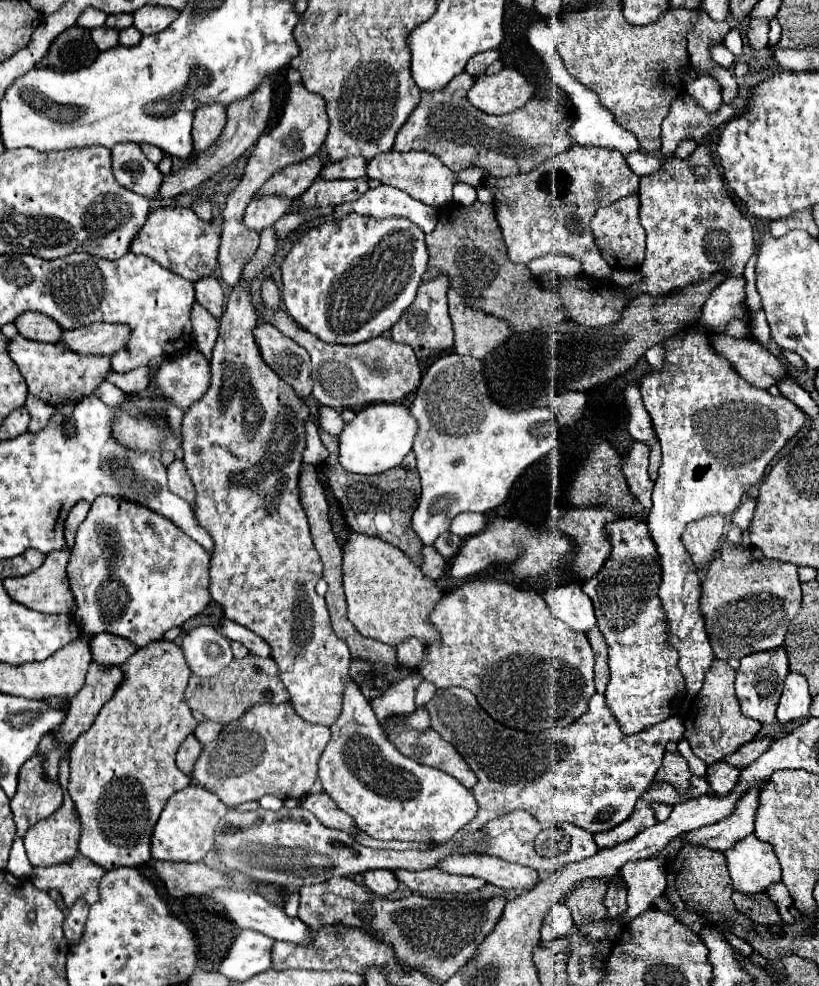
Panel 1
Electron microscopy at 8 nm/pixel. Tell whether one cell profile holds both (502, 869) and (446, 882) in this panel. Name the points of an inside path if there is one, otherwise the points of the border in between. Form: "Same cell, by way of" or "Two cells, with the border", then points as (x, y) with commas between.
Two cells, with the border (436, 867), (440, 870), (443, 870), (444, 872), (451, 872), (452, 874), (475, 876), (476, 878), (481, 878), (482, 880), (485, 880), (487, 883)

